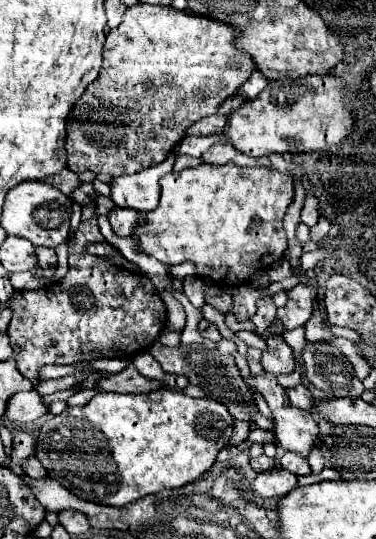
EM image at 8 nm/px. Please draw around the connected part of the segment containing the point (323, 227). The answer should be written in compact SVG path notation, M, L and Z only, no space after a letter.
M321 216L319 218L318 223L310 228L310 235L312 241L314 242L320 241L322 238L328 235L329 230L330 230L329 221L324 216Z

